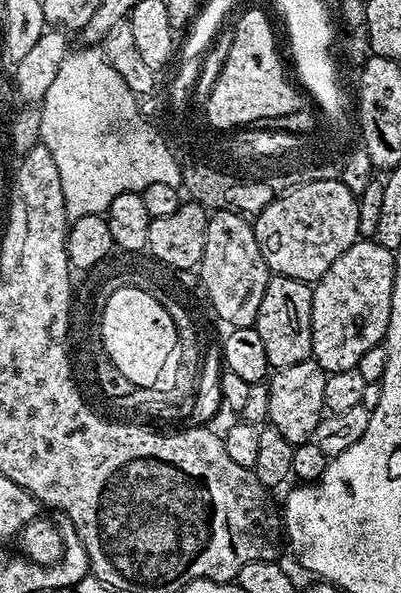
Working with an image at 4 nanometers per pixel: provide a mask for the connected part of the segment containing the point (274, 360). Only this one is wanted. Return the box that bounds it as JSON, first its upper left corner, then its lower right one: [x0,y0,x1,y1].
[255,275,312,369]

